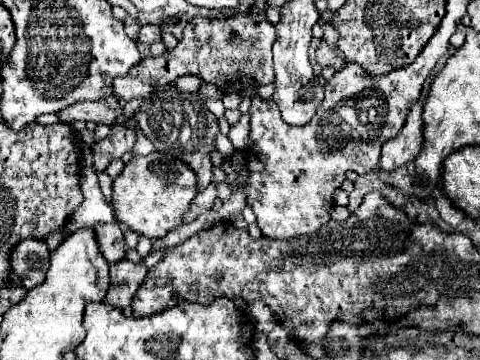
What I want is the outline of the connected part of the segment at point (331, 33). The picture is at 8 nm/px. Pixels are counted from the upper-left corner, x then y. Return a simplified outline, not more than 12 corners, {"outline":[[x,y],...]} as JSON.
{"outline":[[318,20],[324,30],[324,40],[334,50],[338,42],[338,30],[326,22]]}

